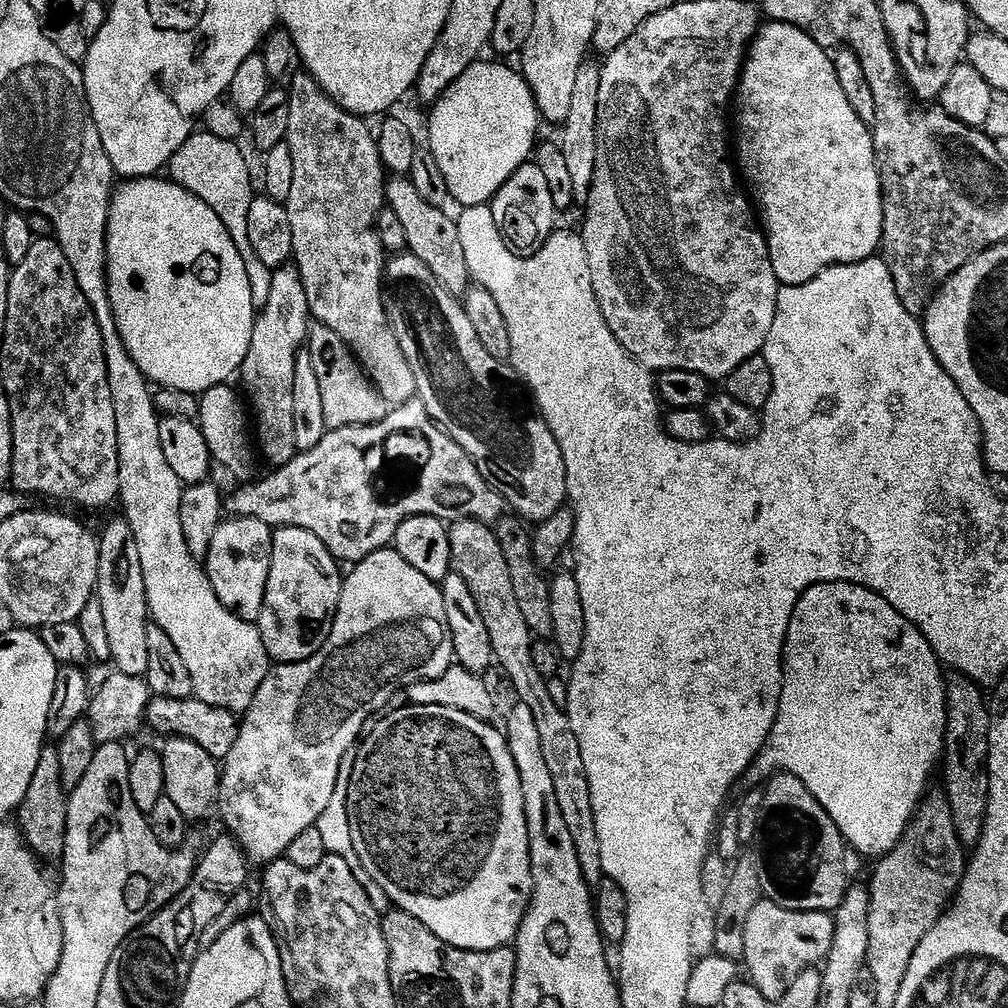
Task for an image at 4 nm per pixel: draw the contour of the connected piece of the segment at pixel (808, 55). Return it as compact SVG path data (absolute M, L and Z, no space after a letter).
M768 22L756 33L744 61L744 70L738 85L738 104L740 100L740 141L735 141L734 152L740 155L738 168L750 189L751 195L764 207L762 224L766 229L770 262L774 262L774 274L781 285L798 286L810 282L820 272L825 272L833 264L856 264L859 260L870 260L877 255L884 239L884 195L880 185L880 171L876 165L876 151L869 125L850 106L846 90L838 80L836 66L831 55L827 56L825 45L819 44L808 32L795 28L792 24Z

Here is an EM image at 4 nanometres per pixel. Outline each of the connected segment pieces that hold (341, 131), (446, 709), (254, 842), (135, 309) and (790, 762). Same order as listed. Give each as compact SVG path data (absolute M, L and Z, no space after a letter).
M300 70L291 77L292 85L287 85L287 92L290 104L290 122L286 142L290 146L290 155L294 158L294 183L290 190L290 198L286 202L288 213L290 214L290 231L294 234L294 246L292 254L294 266L299 269L302 282L306 286L306 298L308 299L308 310L311 319L317 324L330 326L342 342L346 342L352 350L353 356L360 361L360 366L364 373L372 379L372 384L386 398L389 406L399 406L408 404L411 400L417 399L416 383L414 382L414 369L410 362L406 362L406 354L402 354L402 346L398 346L398 338L392 329L392 323L388 321L386 306L384 305L384 265L386 263L386 251L379 240L379 230L376 228L376 220L380 211L386 206L386 169L384 163L380 161L380 151L376 145L376 136L367 128L365 121L356 116L353 112L347 112L342 106L333 102L318 86L318 82L307 71Z
M405 703L403 706L393 707L384 715L367 729L366 735L359 741L354 759L351 761L352 773L349 776L347 773L346 776L350 838L354 838L354 850L366 874L374 878L381 893L385 897L389 896L399 911L418 918L418 922L422 922L422 926L426 926L435 936L442 938L442 942L475 952L489 952L509 947L515 941L520 924L532 901L532 867L522 782L518 778L518 766L514 766L514 754L510 754L507 735L501 729L499 732L498 729L491 728L493 725L489 721L462 714L462 710L450 710L450 706L418 706Z
M392 546L380 548L374 554L370 554L364 560L359 561L353 568L356 569L349 576L347 573L343 577L336 617L322 650L318 650L318 654L314 654L297 664L276 664L269 671L268 677L262 682L262 686L258 686L258 694L254 694L254 700L248 707L248 711L243 713L242 719L239 721L237 741L234 742L233 749L222 760L218 793L220 820L228 827L225 828L227 835L233 836L239 842L241 850L253 865L267 866L273 860L281 859L287 853L290 842L294 842L294 838L298 838L298 834L303 834L305 830L316 827L316 823L322 818L322 810L326 810L326 806L330 806L330 798L338 795L336 787L339 784L341 787L342 784L340 767L343 766L344 759L346 759L346 764L350 753L357 747L366 725L377 713L387 709L392 704L394 693L401 691L405 686L414 685L423 680L440 678L442 674L446 674L448 668L453 667L454 642L450 634L450 622L446 622L446 606L442 602L440 584L437 581L426 578L426 574L418 574L418 570L414 570L414 566L410 566L410 562L406 562L406 558L402 558L402 554L398 554L395 547Z
M137 176L123 181L124 184L112 194L112 205L108 215L108 233L106 234L106 258L108 259L108 293L110 306L114 310L114 322L118 326L118 334L130 350L130 358L138 362L138 370L153 385L174 390L186 390L197 394L210 390L219 384L228 384L239 373L242 362L250 350L250 338L254 334L257 308L250 294L250 274L246 274L246 262L242 254L238 254L238 246L234 246L234 238L230 238L230 230L222 226L222 218L198 198L176 183L171 178L155 176Z
M831 580L828 584L812 584L800 595L798 606L794 606L794 614L790 618L788 627L788 641L784 643L784 685L782 698L778 706L776 720L772 724L770 734L756 755L756 762L749 766L747 773L757 772L763 776L763 781L769 781L777 772L794 774L802 782L806 782L806 790L818 798L822 810L830 814L834 826L843 834L847 847L864 856L881 858L894 851L904 838L912 816L920 807L921 800L925 799L929 791L928 779L932 771L937 771L944 754L944 739L946 738L946 718L948 717L948 686L946 683L945 665L941 664L936 651L923 634L912 625L906 617L886 598L877 592L863 588L861 584L847 584L845 580Z

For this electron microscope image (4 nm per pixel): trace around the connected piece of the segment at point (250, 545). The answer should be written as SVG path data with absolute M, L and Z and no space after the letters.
M238 516L221 522L218 530L214 530L214 538L210 538L206 561L210 586L214 586L218 602L243 620L256 622L262 614L266 582L270 578L273 531L266 522L258 522L258 518Z

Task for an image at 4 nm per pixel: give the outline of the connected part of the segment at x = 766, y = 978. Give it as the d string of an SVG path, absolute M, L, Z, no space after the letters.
M762 898L746 922L746 950L743 967L748 967L747 979L769 1002L775 1002L790 990L790 982L802 970L817 967L827 960L834 942L836 917L831 912L795 912Z

